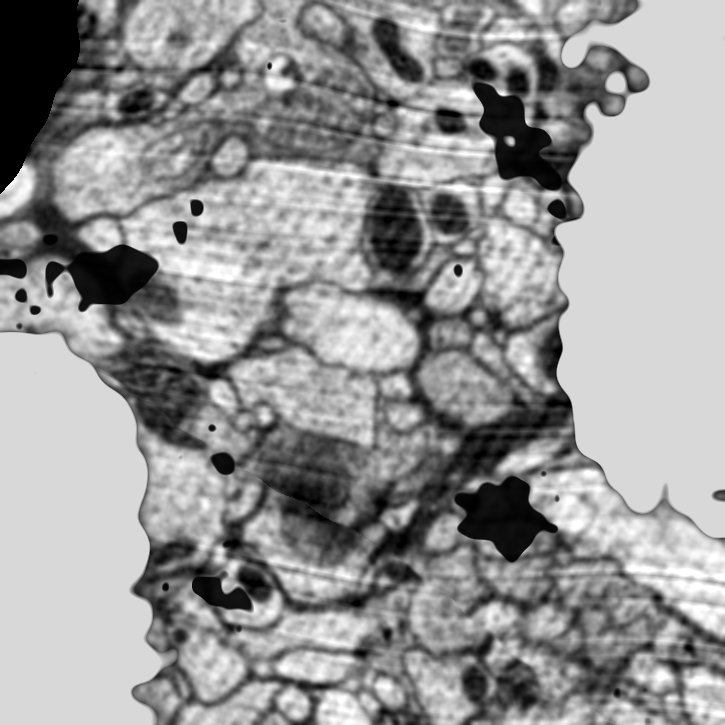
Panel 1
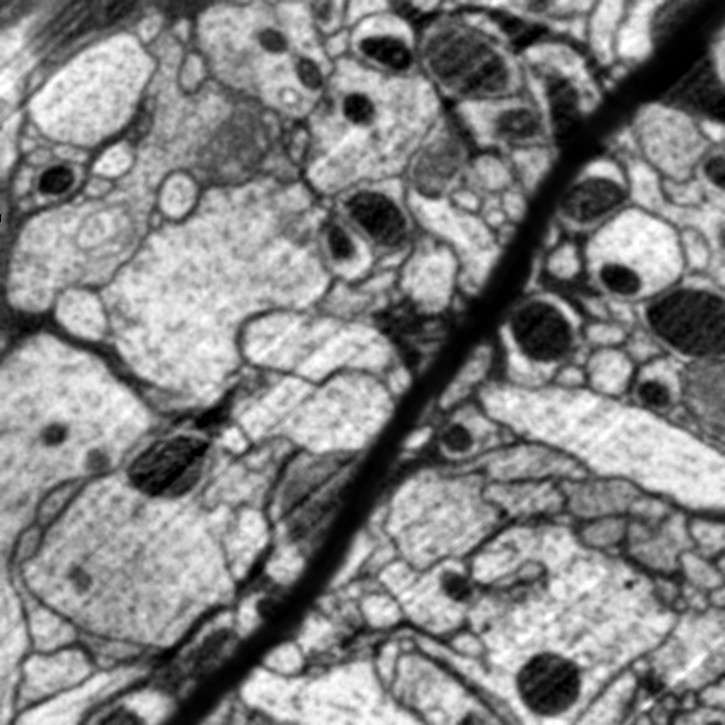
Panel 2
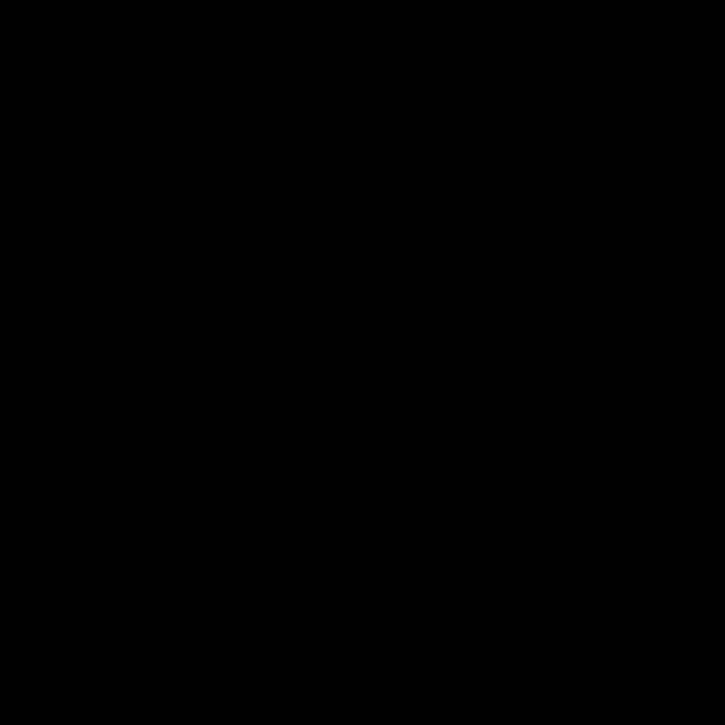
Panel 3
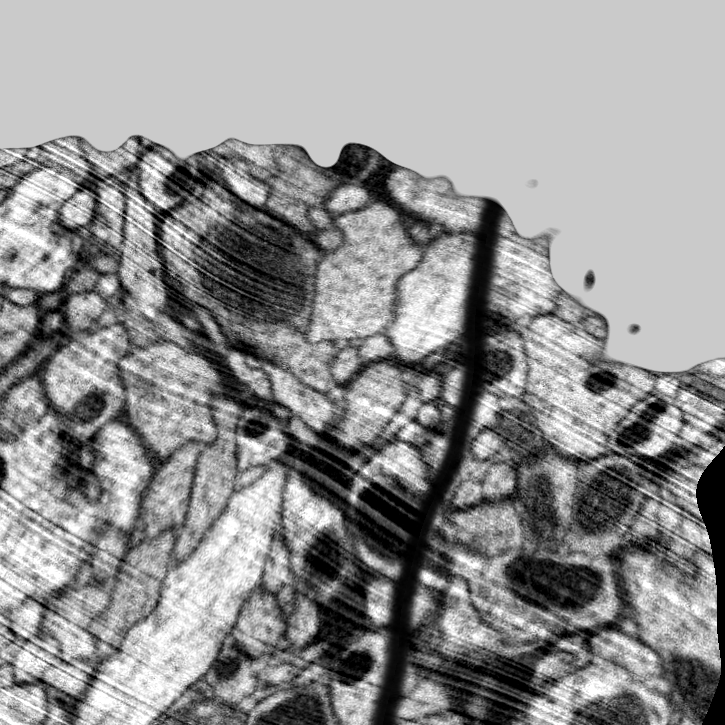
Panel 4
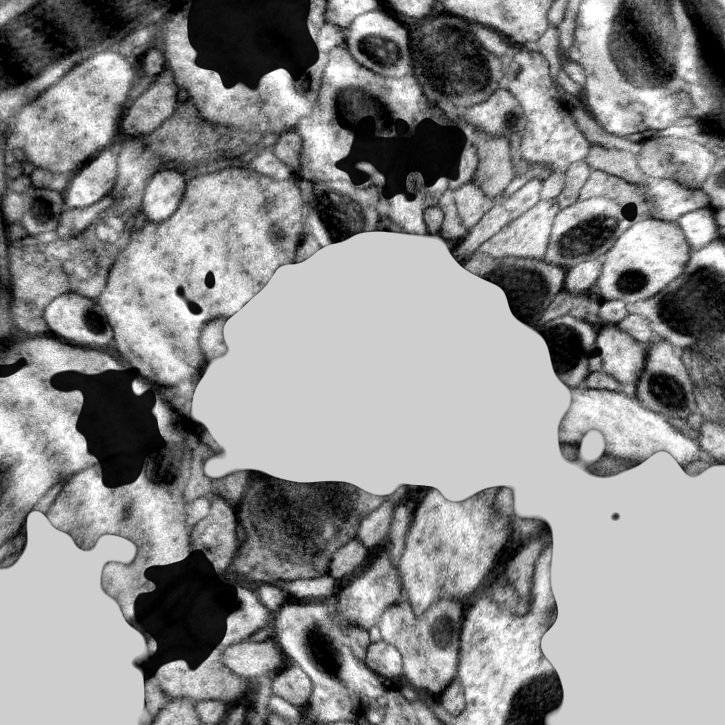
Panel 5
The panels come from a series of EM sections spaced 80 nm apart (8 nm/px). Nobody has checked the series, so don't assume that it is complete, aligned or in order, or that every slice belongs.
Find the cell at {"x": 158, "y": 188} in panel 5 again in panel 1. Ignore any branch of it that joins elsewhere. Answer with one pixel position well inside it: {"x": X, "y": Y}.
{"x": 230, "y": 160}

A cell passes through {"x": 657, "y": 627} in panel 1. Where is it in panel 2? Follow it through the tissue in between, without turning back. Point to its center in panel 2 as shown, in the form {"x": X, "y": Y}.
{"x": 712, "y": 534}

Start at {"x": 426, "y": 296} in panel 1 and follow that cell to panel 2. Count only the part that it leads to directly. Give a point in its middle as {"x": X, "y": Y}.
{"x": 428, "y": 281}

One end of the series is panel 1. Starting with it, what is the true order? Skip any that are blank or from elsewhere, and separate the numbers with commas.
1, 4, 2, 5

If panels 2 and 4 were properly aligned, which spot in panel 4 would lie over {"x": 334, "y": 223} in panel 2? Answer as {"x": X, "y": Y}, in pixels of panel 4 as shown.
{"x": 496, "y": 326}

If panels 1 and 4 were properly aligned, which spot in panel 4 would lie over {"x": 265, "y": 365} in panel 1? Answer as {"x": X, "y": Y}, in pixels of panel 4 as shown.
{"x": 388, "y": 236}

